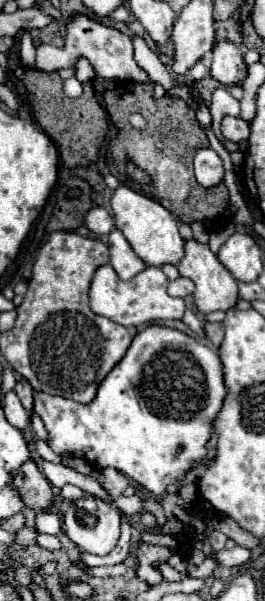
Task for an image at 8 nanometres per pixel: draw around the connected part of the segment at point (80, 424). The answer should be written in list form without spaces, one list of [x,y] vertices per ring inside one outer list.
[[[151,325],[135,335],[125,357],[101,381],[91,403],[81,405],[73,399],[37,391],[33,395],[33,411],[43,419],[49,433],[47,443],[55,455],[61,457],[63,453],[69,453],[73,457],[85,459],[91,467],[113,467],[151,493],[163,495],[169,483],[179,479],[195,465],[197,459],[207,455],[205,443],[211,437],[211,425],[217,411],[221,409],[223,397],[225,385],[219,355],[211,347],[177,329]]]

